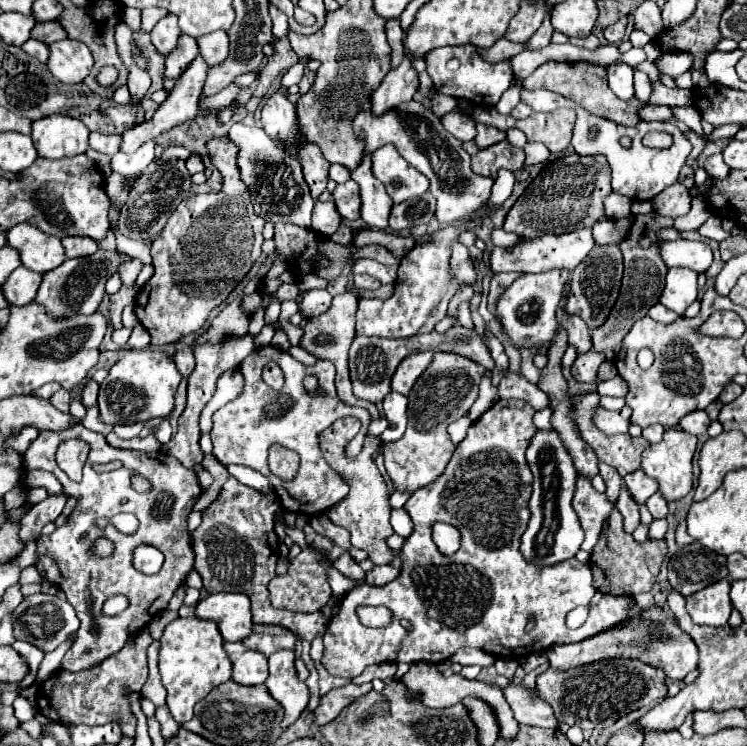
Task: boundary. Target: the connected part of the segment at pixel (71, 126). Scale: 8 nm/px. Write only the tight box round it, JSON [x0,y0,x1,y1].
[31,113,89,159]

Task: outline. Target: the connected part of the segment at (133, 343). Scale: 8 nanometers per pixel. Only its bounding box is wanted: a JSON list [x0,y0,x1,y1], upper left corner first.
[127,323,150,349]

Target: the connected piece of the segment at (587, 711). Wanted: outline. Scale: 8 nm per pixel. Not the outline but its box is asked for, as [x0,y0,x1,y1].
[537,659,667,729]

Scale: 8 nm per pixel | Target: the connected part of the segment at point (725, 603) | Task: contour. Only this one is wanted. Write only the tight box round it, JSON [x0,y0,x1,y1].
[687,581,731,625]

